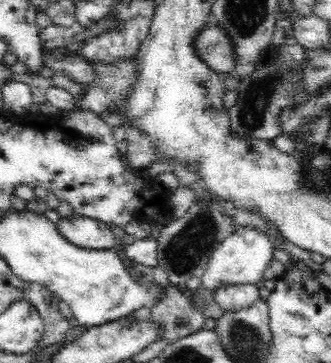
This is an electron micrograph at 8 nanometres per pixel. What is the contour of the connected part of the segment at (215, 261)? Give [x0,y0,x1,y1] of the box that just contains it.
[185,227,273,313]

